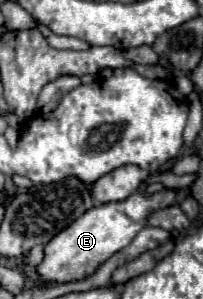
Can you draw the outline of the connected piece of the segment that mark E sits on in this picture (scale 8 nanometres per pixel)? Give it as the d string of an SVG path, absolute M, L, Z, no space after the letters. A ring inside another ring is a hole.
M163 189L154 193L152 197L144 197L142 193L134 193L124 201L118 203L104 203L98 207L92 207L84 217L78 217L68 225L68 229L56 233L48 245L44 245L44 259L36 267L38 277L44 283L70 283L70 281L82 281L108 261L116 251L124 249L136 233L146 227L146 217L154 209L169 207L174 204L177 190Z

